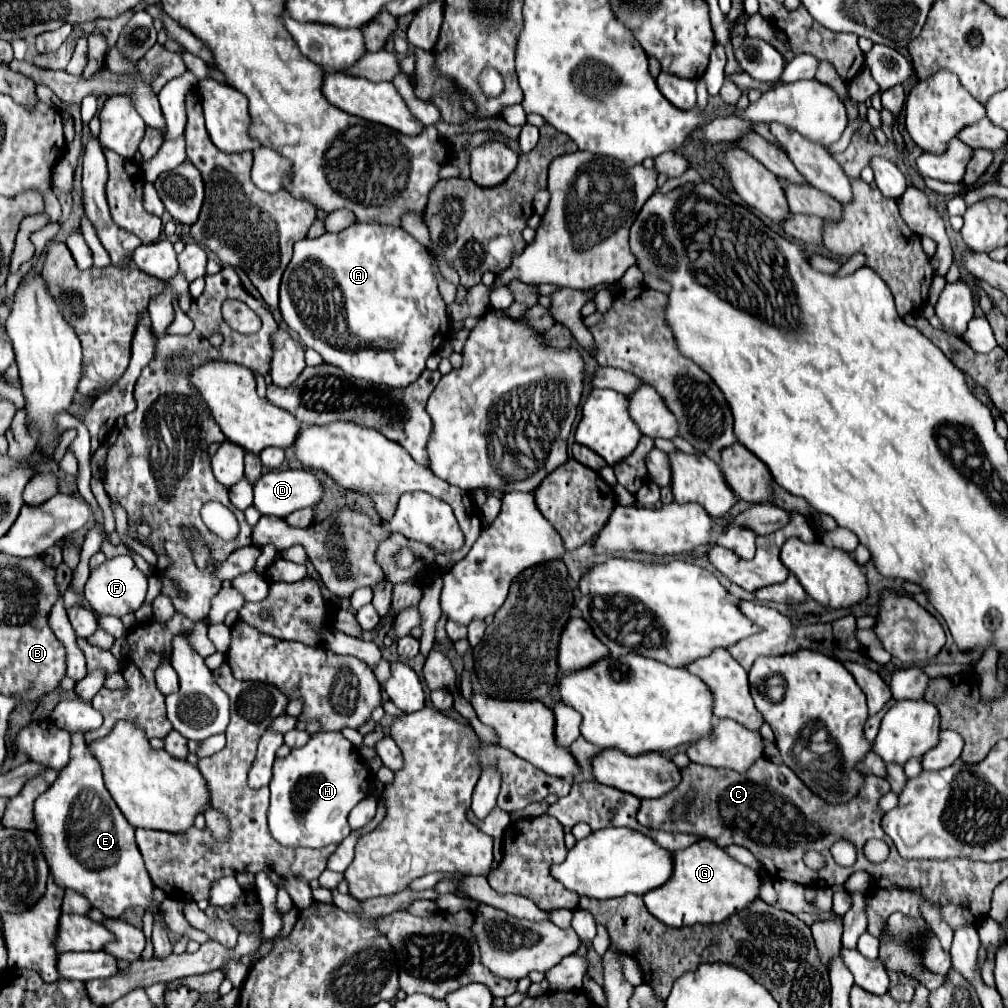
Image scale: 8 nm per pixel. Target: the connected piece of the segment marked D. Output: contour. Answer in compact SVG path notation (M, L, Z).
M298 468L298 470L270 470L254 486L254 506L262 514L278 516L278 518L286 518L294 510L318 504L322 500L322 496L324 496L324 484L310 470L304 470L304 468Z

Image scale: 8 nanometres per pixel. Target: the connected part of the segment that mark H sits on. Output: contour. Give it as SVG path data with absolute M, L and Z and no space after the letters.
M318 732L312 734L308 744L292 750L286 758L276 758L274 776L270 782L270 810L268 824L272 836L284 846L308 846L322 848L328 844L340 844L348 834L348 814L350 810L368 796L372 776L362 756L356 752L354 744L342 736L342 732Z

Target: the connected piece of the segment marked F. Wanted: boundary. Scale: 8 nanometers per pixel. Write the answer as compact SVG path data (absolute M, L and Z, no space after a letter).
M124 554L124 556L114 556L104 564L96 566L94 570L90 570L90 578L84 584L84 596L96 612L122 618L124 614L136 612L142 606L146 598L146 588L148 588L146 576L136 568L132 556Z

